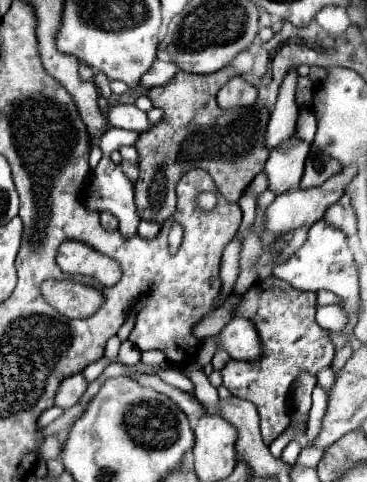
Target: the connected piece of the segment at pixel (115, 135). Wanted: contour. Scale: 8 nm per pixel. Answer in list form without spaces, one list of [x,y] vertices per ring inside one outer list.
[[[109,128],[105,132],[105,136],[99,142],[99,148],[105,156],[109,156],[111,152],[119,150],[121,146],[133,146],[137,142],[139,134],[131,132],[131,130],[119,130],[119,128]]]

